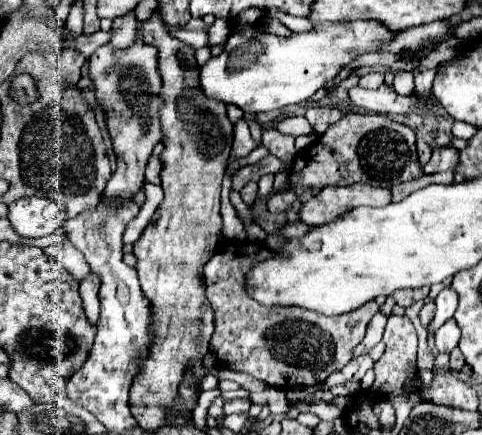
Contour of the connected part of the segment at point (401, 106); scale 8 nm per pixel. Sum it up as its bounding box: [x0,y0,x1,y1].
[348,84,418,114]

